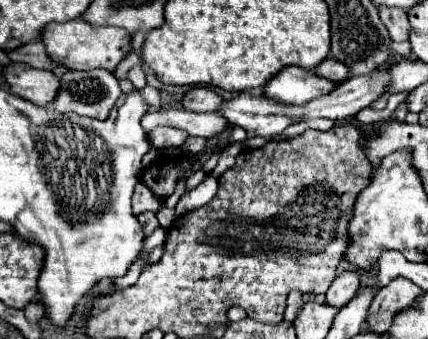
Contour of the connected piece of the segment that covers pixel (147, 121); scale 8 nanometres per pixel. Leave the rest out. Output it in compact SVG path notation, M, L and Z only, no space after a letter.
M161 109L155 113L145 113L141 121L145 133L159 125L169 125L187 131L193 137L215 137L229 129L227 119L219 113L191 113L187 109Z

